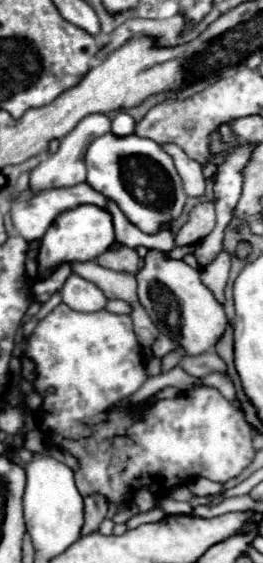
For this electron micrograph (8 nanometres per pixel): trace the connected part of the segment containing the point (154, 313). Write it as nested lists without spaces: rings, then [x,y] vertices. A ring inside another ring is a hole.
[[[159,249],[147,251],[143,263],[145,265],[135,273],[137,295],[157,329],[175,339],[189,355],[213,349],[227,327],[227,319],[211,289],[203,285],[199,269],[187,265],[185,261],[167,257],[167,253],[159,253]]]

